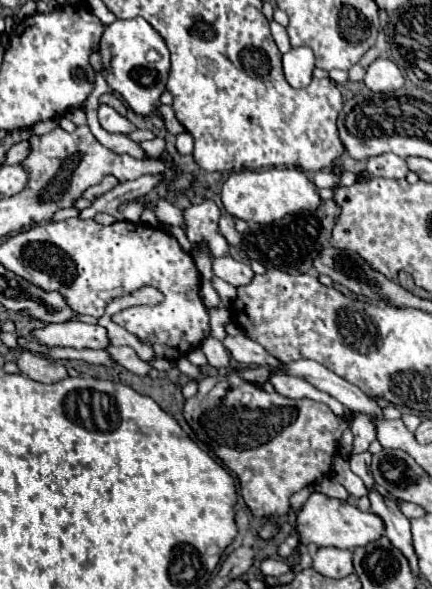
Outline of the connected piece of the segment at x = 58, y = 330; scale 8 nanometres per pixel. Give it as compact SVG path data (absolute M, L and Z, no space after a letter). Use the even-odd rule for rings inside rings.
M51 323L41 329L33 329L31 337L45 347L105 349L109 345L107 331L101 325L87 323Z

